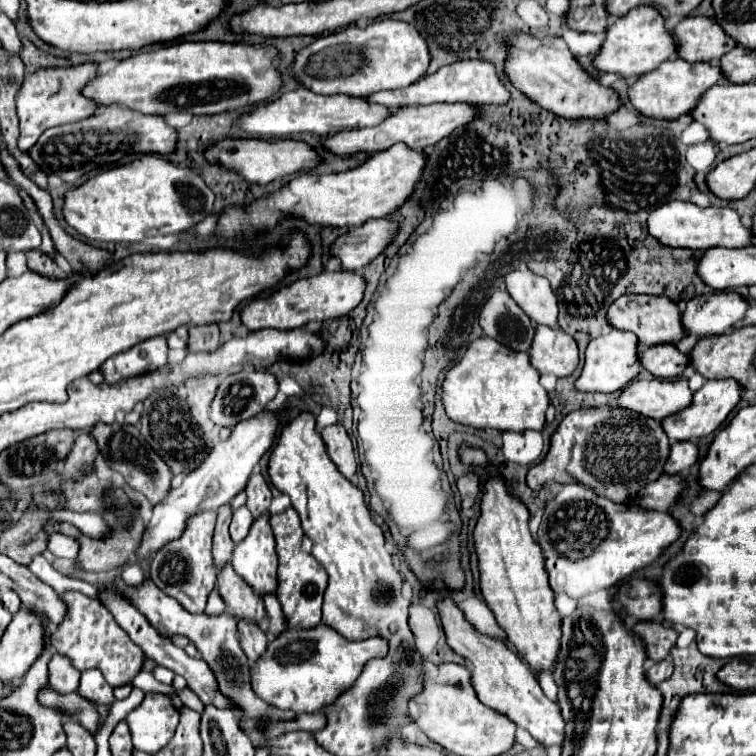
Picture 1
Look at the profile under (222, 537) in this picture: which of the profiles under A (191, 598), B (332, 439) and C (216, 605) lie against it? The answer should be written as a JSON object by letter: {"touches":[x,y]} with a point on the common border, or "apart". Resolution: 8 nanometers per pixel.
{"A":{"touches":[212,543]},"B":"apart","C":"apart"}

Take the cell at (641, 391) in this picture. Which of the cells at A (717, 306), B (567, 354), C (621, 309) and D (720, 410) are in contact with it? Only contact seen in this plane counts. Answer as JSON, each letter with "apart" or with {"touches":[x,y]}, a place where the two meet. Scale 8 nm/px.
{"A":"apart","B":"apart","C":"apart","D":{"touches":[680,409]}}

